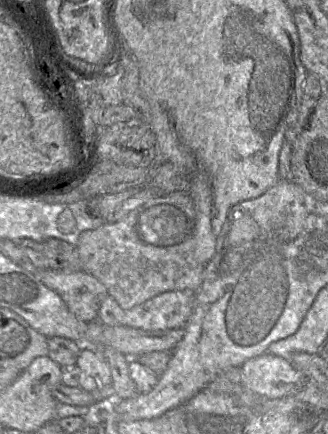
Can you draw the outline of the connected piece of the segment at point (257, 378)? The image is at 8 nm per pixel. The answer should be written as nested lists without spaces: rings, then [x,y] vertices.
[[[268,351],[246,360],[240,369],[242,385],[269,399],[294,393],[307,381],[287,359]]]

